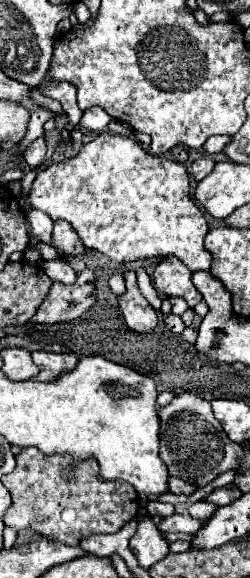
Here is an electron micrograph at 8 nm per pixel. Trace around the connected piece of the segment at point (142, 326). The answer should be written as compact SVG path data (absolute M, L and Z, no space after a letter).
M126 270L122 276L126 280L126 292L118 296L118 306L124 314L128 328L134 332L152 332L156 328L158 314L138 290L136 272Z

